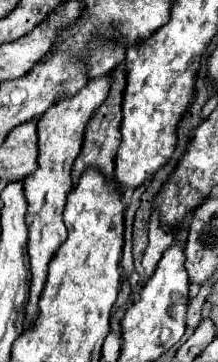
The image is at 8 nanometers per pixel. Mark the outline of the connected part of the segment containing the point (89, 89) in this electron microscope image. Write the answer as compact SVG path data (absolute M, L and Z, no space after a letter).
M109 75L89 81L77 95L55 103L37 121L37 133L39 133L37 163L39 163L39 169L35 173L31 173L29 177L25 177L25 181L23 181L23 193L27 199L25 223L29 229L27 251L29 251L29 267L31 267L31 291L29 291L29 303L25 307L27 315L23 321L23 329L29 329L39 315L37 301L39 301L41 291L47 281L47 265L49 265L51 257L57 253L57 249L67 239L67 229L63 223L63 207L65 207L67 193L73 189L71 165L81 151L83 131L85 131L87 121L91 119L93 111L105 101L105 95L109 93L109 83L111 83Z

